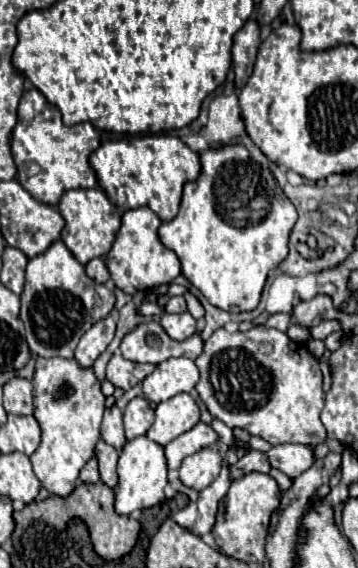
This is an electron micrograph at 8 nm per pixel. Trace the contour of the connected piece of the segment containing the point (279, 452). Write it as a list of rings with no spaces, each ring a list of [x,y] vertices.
[[[279,444],[273,446],[269,452],[265,452],[271,468],[281,470],[291,480],[295,480],[299,474],[303,474],[313,462],[313,448],[299,446],[299,444]]]

